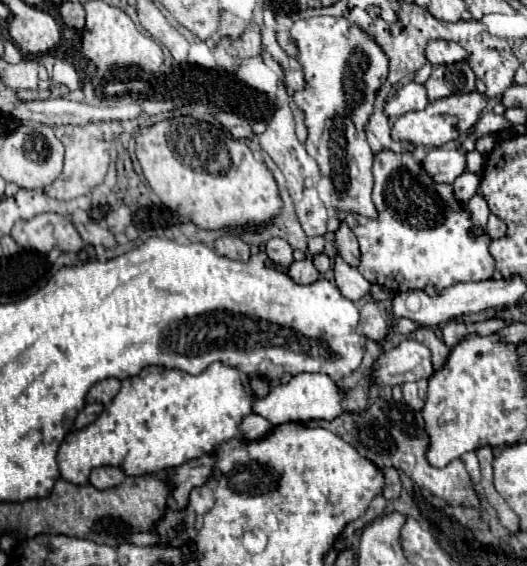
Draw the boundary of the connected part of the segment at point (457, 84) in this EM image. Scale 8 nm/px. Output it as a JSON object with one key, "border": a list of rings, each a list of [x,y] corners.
{"border":[[[454,62],[454,64],[440,64],[434,68],[432,76],[426,80],[426,90],[430,100],[438,100],[450,94],[466,94],[476,90],[474,86],[474,72],[470,70],[468,62]]]}

